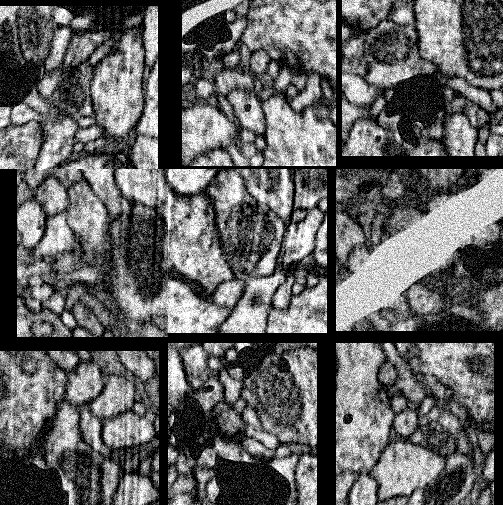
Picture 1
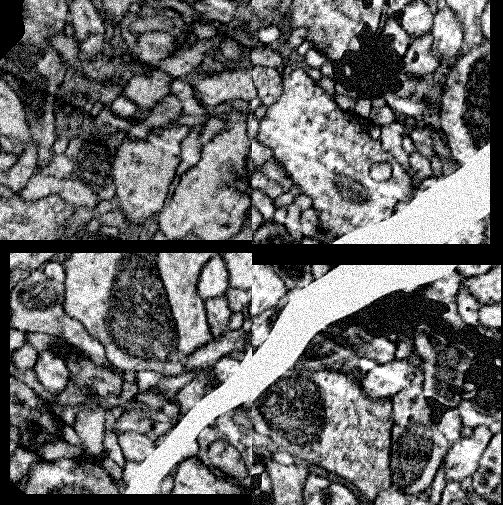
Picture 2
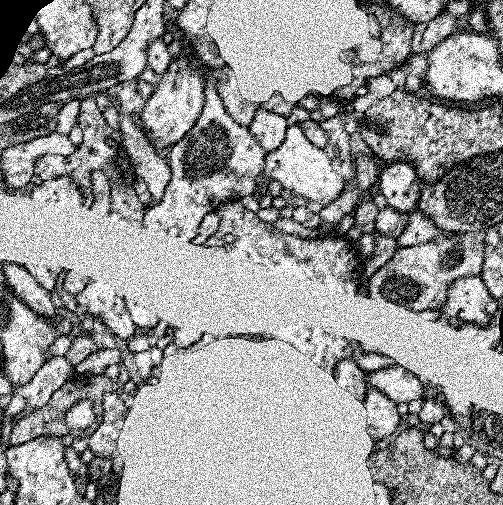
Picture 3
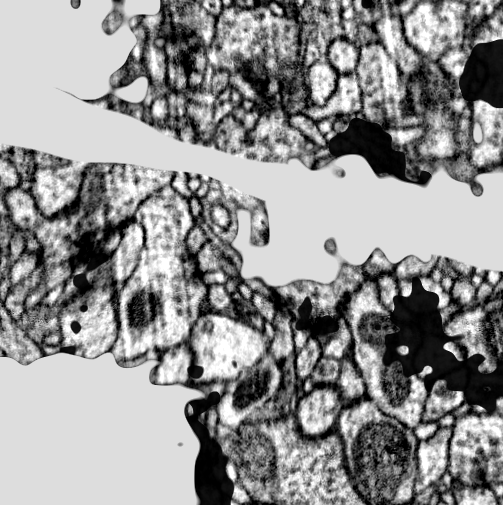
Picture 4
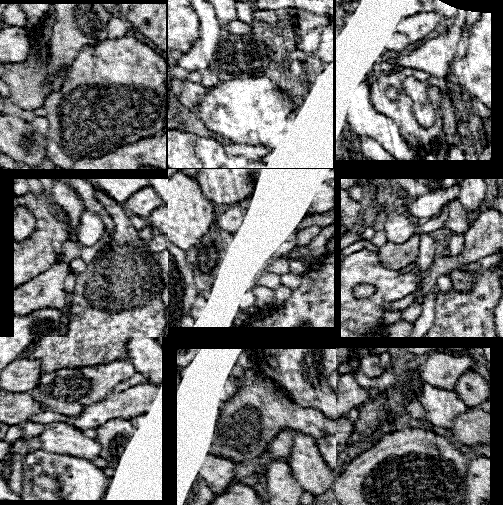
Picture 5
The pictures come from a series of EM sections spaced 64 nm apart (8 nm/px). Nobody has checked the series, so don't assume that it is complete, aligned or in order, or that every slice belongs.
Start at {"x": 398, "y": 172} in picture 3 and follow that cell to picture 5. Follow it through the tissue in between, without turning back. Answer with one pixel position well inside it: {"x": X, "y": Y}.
{"x": 150, "y": 360}

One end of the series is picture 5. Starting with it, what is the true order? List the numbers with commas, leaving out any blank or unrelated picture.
5, 2, 1, 4, 3

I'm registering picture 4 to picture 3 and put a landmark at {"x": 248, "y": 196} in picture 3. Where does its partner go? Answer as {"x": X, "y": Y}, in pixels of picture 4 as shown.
{"x": 207, "y": 286}

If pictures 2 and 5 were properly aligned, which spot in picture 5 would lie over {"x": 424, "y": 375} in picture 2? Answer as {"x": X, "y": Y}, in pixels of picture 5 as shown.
{"x": 148, "y": 380}

